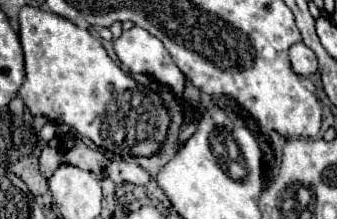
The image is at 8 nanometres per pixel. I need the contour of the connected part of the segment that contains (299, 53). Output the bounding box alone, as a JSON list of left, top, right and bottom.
[289,43,317,77]

